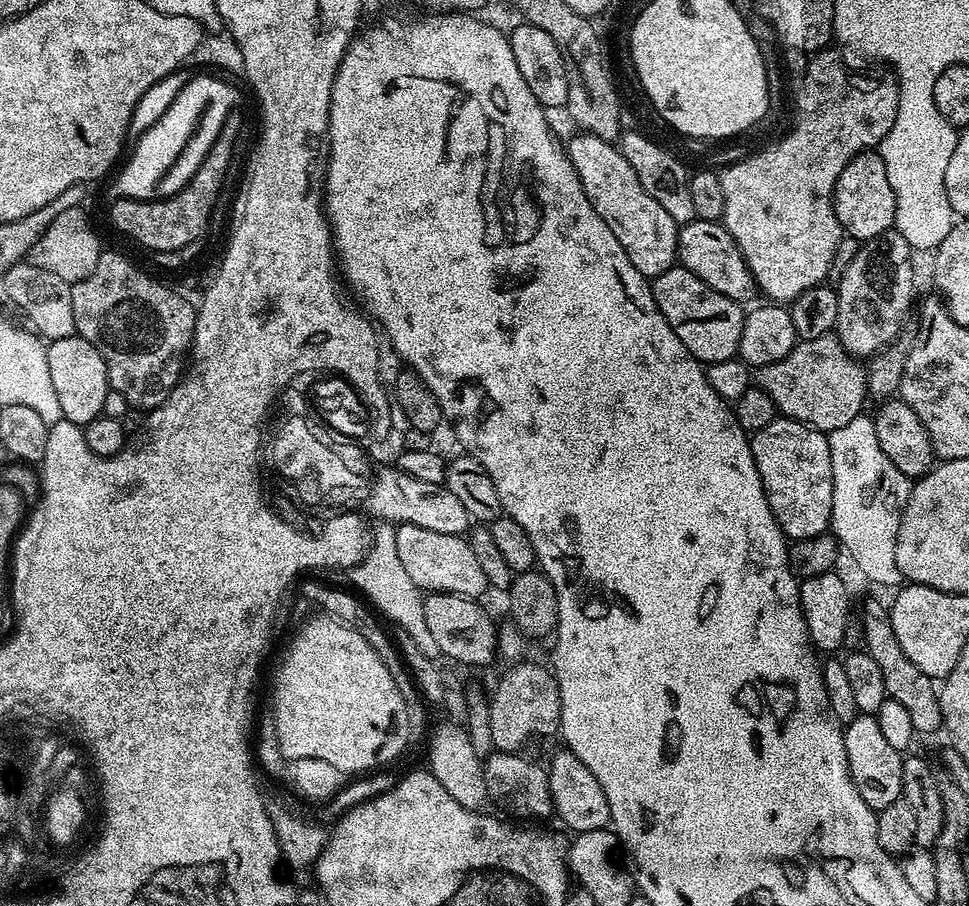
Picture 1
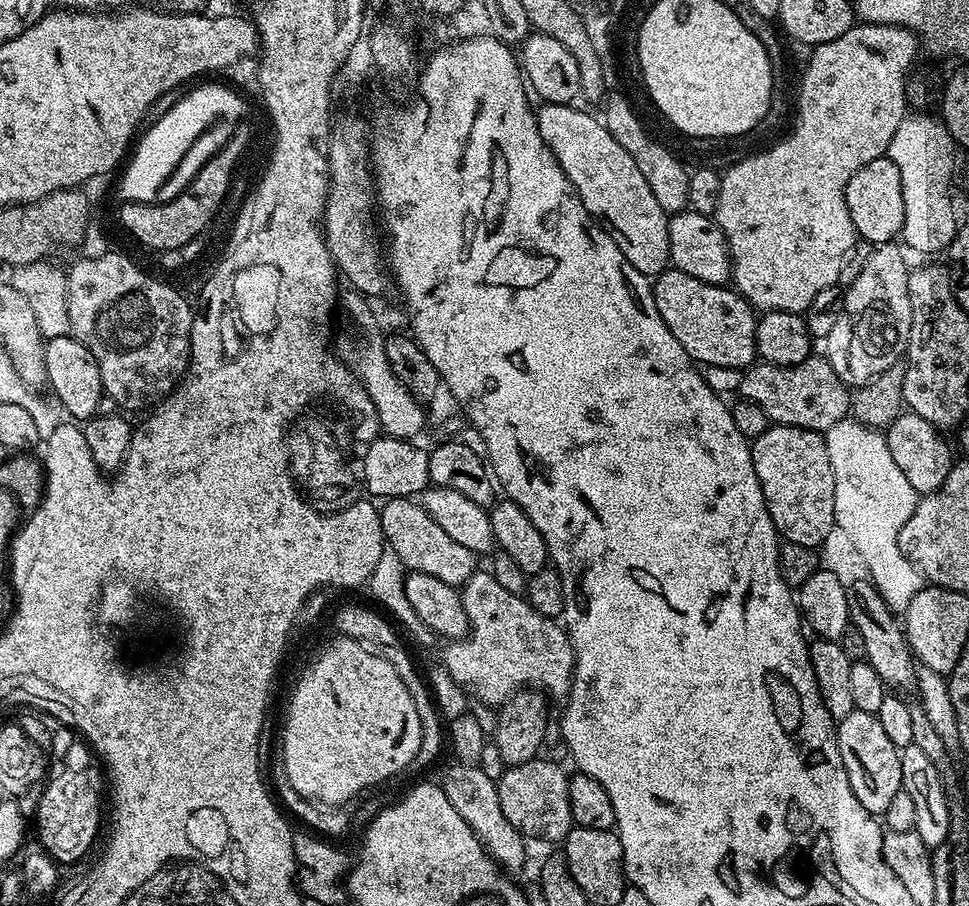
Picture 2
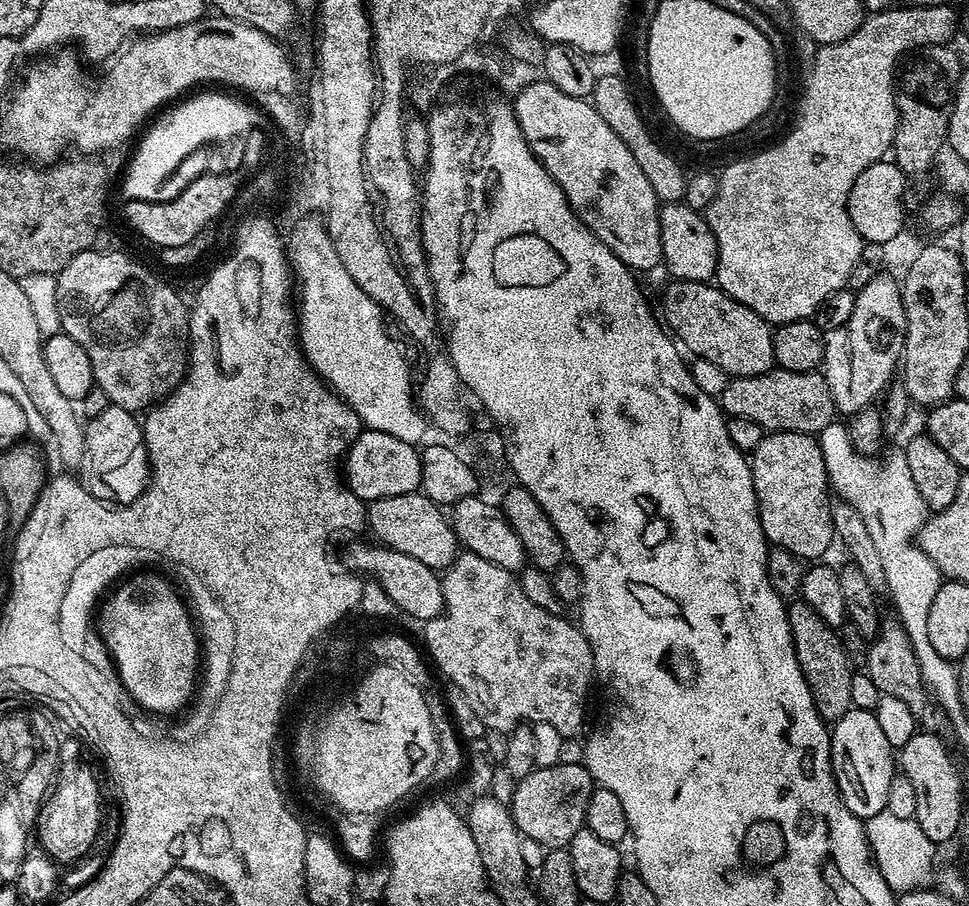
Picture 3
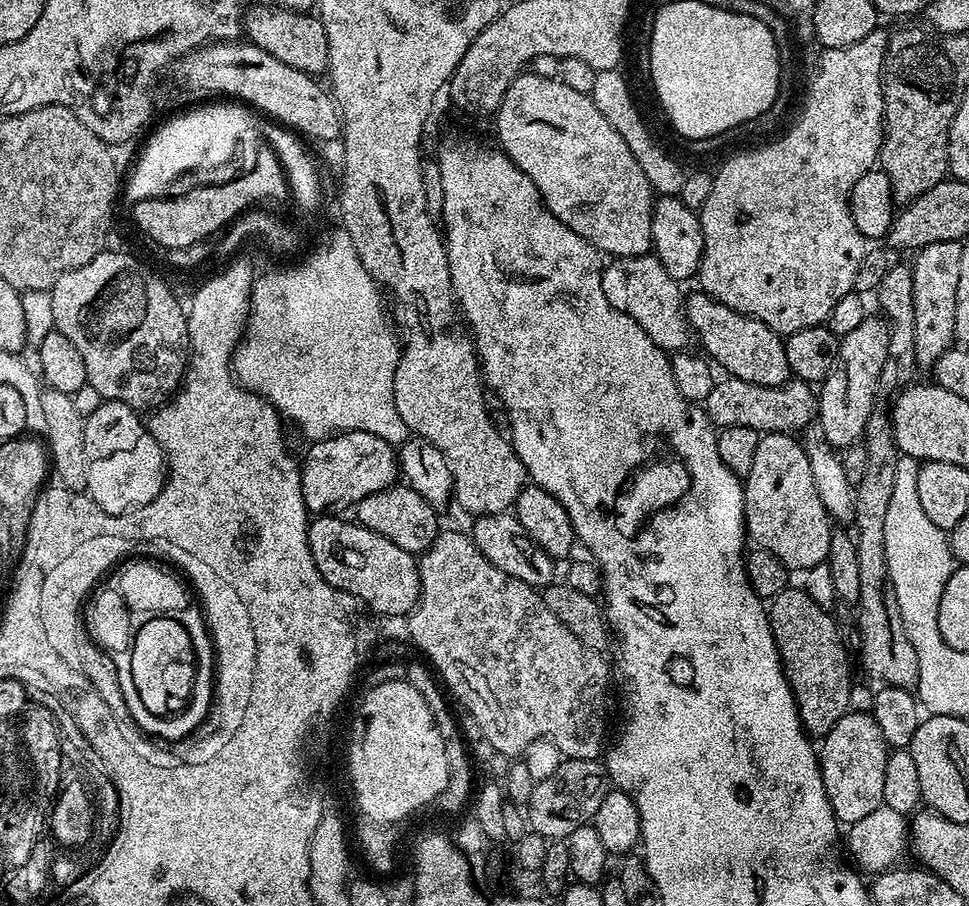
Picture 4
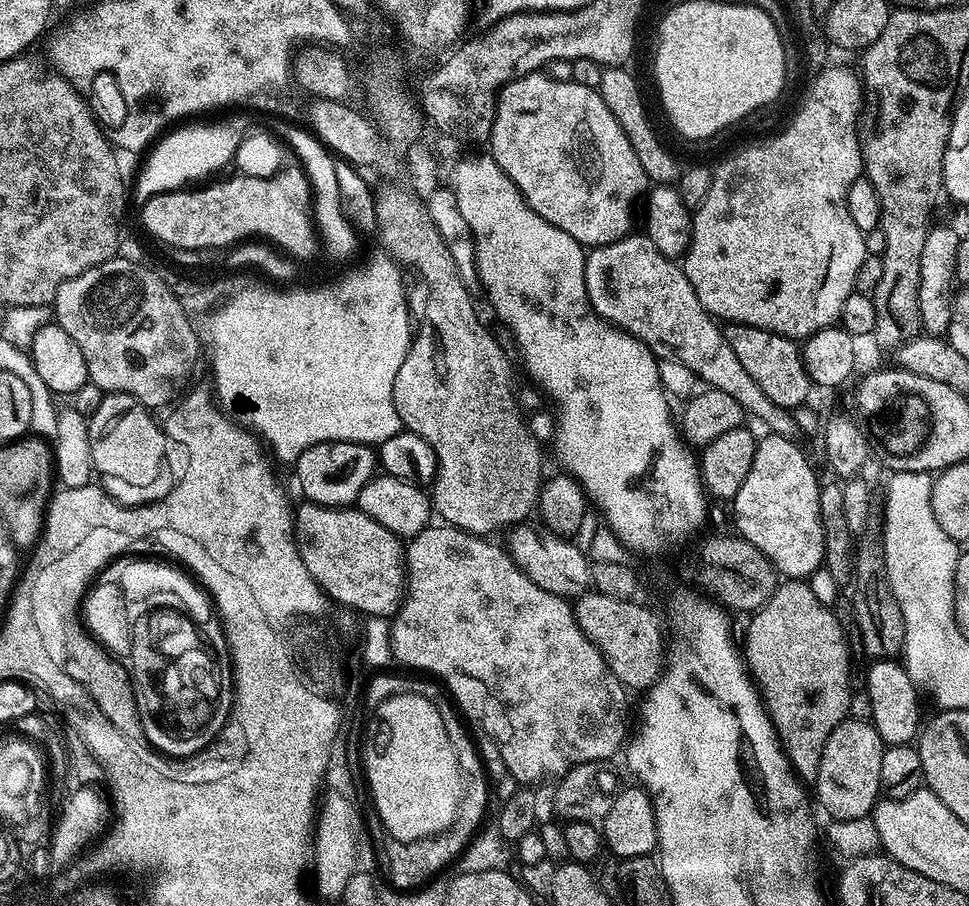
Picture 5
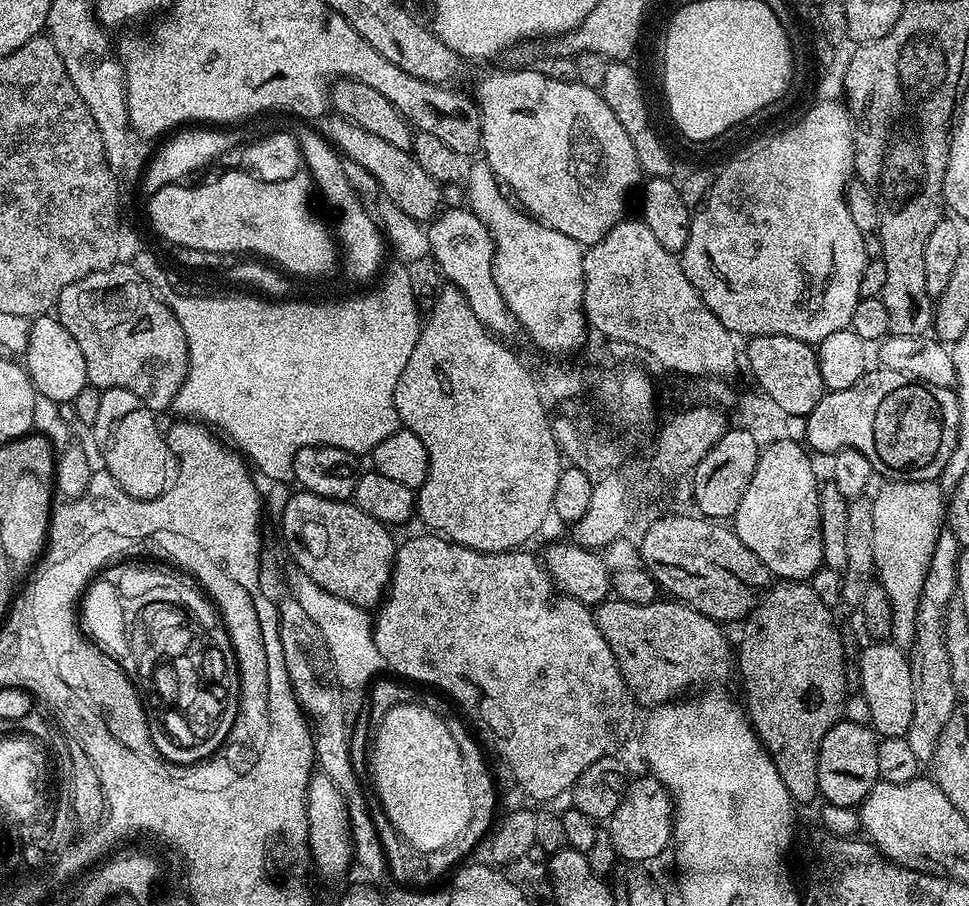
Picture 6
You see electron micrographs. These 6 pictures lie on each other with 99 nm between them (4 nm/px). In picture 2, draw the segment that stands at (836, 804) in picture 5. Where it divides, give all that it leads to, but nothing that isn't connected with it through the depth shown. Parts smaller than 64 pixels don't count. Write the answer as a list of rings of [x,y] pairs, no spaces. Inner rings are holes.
[[[851,712],[846,718],[839,720],[836,726],[838,754],[842,754],[842,766],[846,766],[846,778],[850,778],[850,790],[854,790],[854,798],[866,806],[873,814],[882,814],[890,806],[894,794],[902,790],[902,762],[900,749],[890,742],[890,737],[882,730],[882,722],[874,712]]]

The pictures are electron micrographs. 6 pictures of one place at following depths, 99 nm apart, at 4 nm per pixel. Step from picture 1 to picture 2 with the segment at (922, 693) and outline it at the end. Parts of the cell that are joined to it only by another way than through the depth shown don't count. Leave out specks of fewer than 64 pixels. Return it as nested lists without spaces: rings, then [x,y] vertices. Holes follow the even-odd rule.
[[[871,580],[854,582],[847,587],[846,606],[851,627],[857,628],[866,642],[864,659],[870,666],[874,666],[878,678],[882,678],[885,688],[895,690],[900,694],[912,692],[916,687],[915,668],[917,660],[908,645],[907,637],[897,613],[888,609],[883,596],[880,595]],[[897,688],[897,689],[896,689]]]

